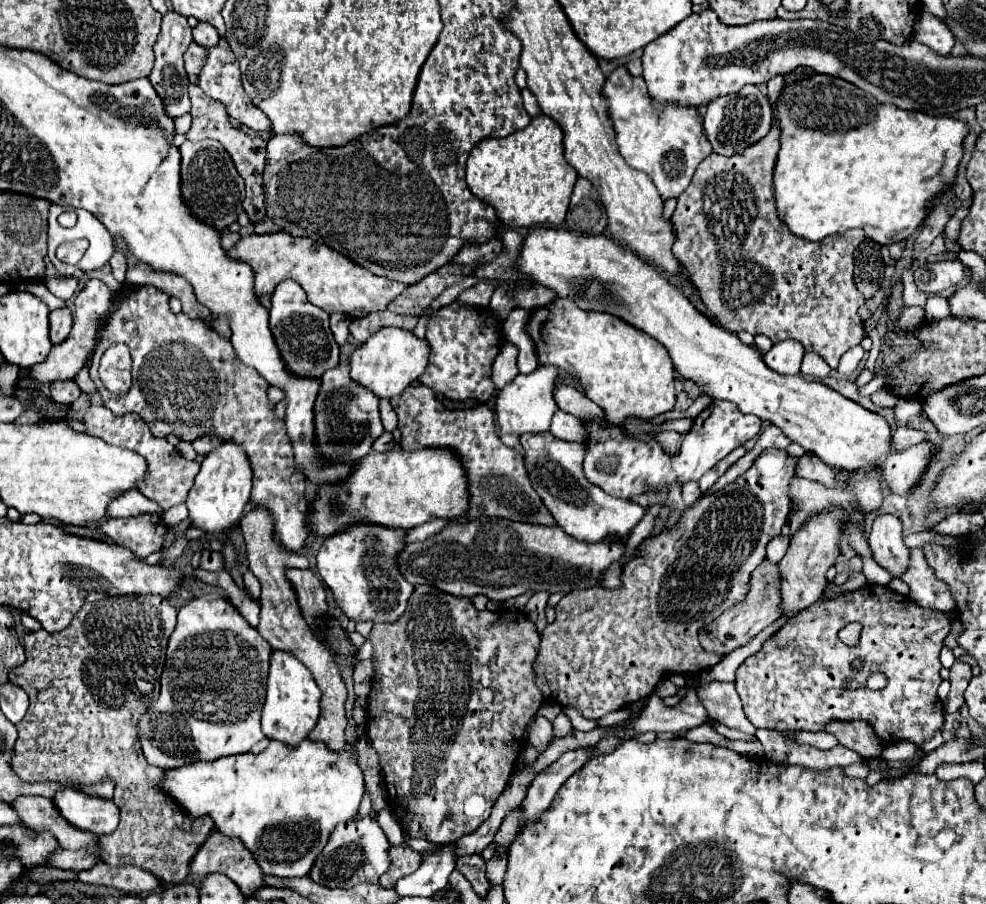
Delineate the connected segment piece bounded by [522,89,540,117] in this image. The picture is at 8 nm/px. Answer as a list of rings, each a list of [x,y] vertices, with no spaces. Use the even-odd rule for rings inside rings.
[[[522,89],[522,97],[524,97],[524,109],[526,109],[532,117],[538,115],[538,113],[540,113],[540,107],[538,107],[534,95],[532,95],[528,89]]]

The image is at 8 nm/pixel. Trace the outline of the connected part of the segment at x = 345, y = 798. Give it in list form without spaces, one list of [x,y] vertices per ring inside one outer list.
[[[272,739],[260,755],[240,753],[166,771],[160,787],[170,793],[190,817],[210,815],[224,835],[240,837],[264,873],[276,877],[304,877],[310,873],[312,863],[328,843],[336,825],[358,813],[364,797],[364,771],[358,763],[358,753],[352,751],[352,743],[346,743],[346,751],[334,753],[328,751],[324,743],[312,743],[310,739],[304,739],[296,747]]]

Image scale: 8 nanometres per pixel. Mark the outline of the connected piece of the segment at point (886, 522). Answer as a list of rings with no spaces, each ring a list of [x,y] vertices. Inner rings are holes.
[[[890,513],[878,515],[872,523],[868,545],[874,553],[874,559],[892,575],[900,575],[908,567],[910,549],[902,541],[902,523],[898,517]]]

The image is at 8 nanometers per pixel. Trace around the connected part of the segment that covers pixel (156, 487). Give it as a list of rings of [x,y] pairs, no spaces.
[[[90,407],[88,413],[84,415],[84,423],[86,423],[86,433],[88,435],[102,437],[110,445],[122,445],[126,449],[132,449],[148,461],[148,481],[138,487],[148,499],[156,501],[164,511],[178,505],[178,503],[184,503],[190,487],[194,485],[194,477],[200,469],[198,461],[184,459],[178,453],[178,449],[174,445],[170,445],[166,439],[156,439],[150,433],[150,427],[144,423],[144,419],[140,419],[134,413],[118,417],[106,407]]]

